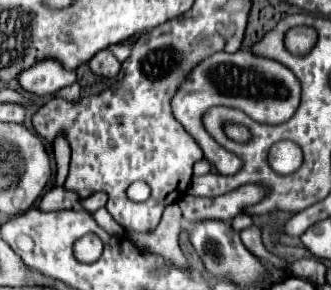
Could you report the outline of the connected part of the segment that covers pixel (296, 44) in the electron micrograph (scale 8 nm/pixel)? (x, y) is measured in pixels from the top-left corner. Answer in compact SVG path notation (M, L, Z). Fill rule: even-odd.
M293 28L287 32L287 48L295 54L305 54L315 44L315 30L313 28Z

